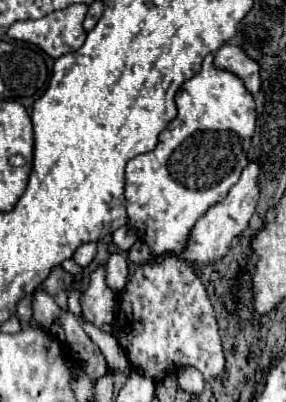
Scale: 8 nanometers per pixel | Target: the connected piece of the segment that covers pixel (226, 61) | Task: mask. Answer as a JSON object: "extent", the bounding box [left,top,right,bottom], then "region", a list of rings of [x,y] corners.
{"extent":[214,45,262,93],"region":[[[222,45],[214,57],[214,63],[222,69],[228,69],[232,73],[236,73],[246,89],[250,93],[258,93],[262,87],[262,79],[260,79],[260,67],[254,59],[250,59],[246,55],[246,51],[242,51],[240,47],[234,45]]]}

